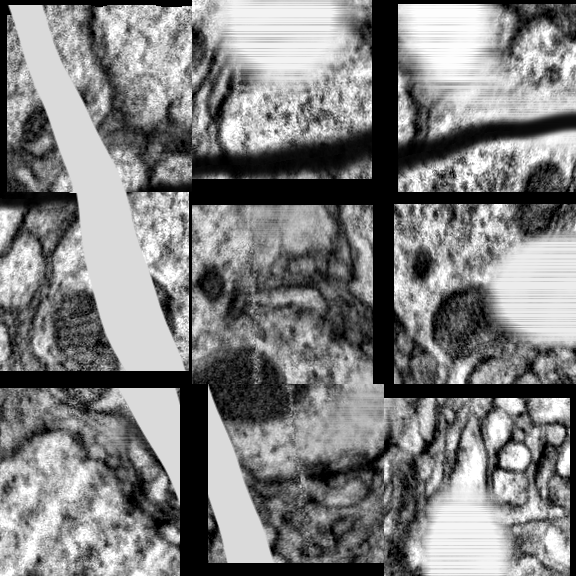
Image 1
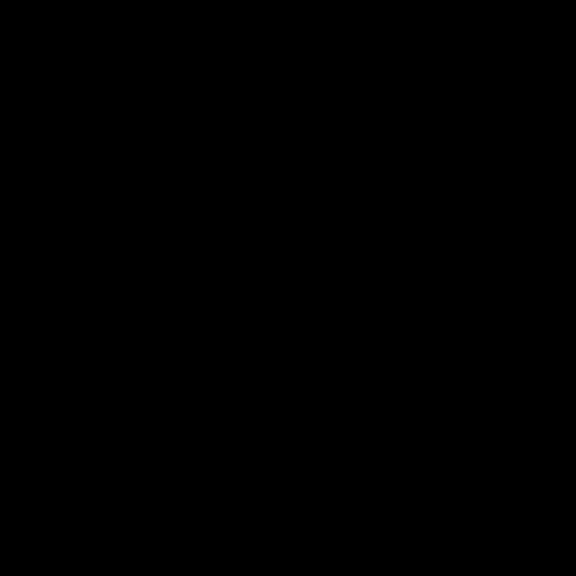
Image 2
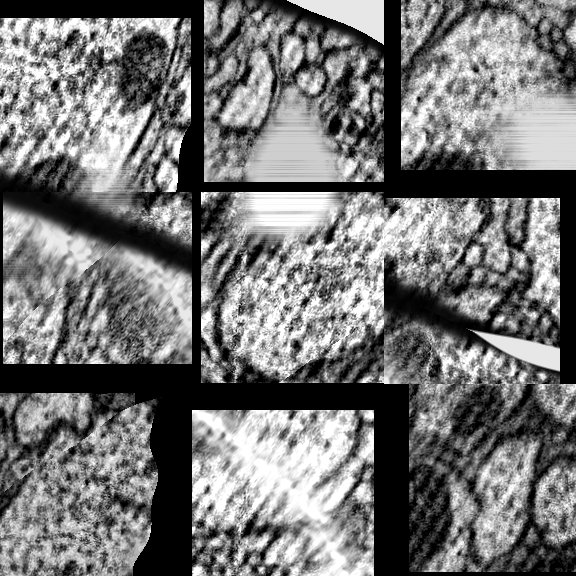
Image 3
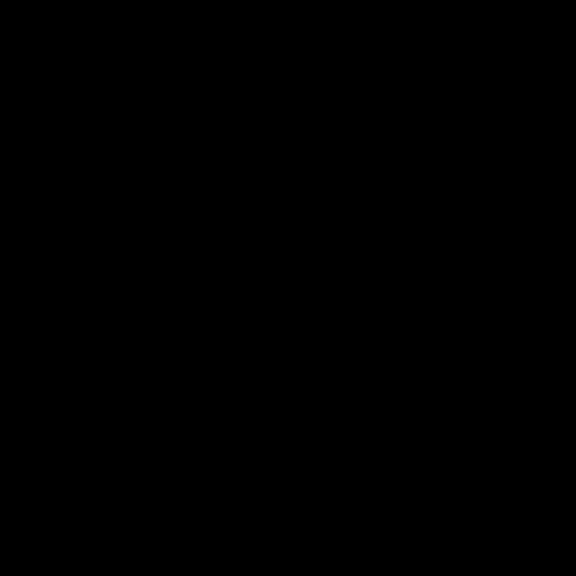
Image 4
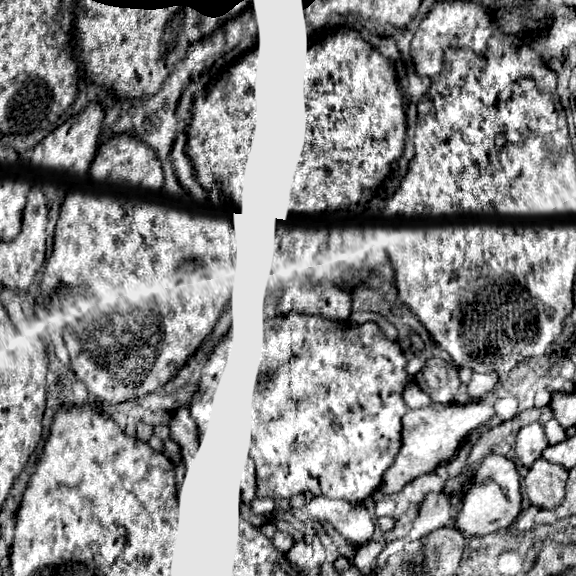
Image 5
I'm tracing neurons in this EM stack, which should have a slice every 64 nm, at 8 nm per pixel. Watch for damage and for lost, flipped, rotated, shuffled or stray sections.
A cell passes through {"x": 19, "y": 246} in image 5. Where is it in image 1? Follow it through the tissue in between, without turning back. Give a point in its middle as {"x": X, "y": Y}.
{"x": 11, "y": 283}

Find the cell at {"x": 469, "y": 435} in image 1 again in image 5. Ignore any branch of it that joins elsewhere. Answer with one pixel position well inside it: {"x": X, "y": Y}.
{"x": 492, "y": 504}

